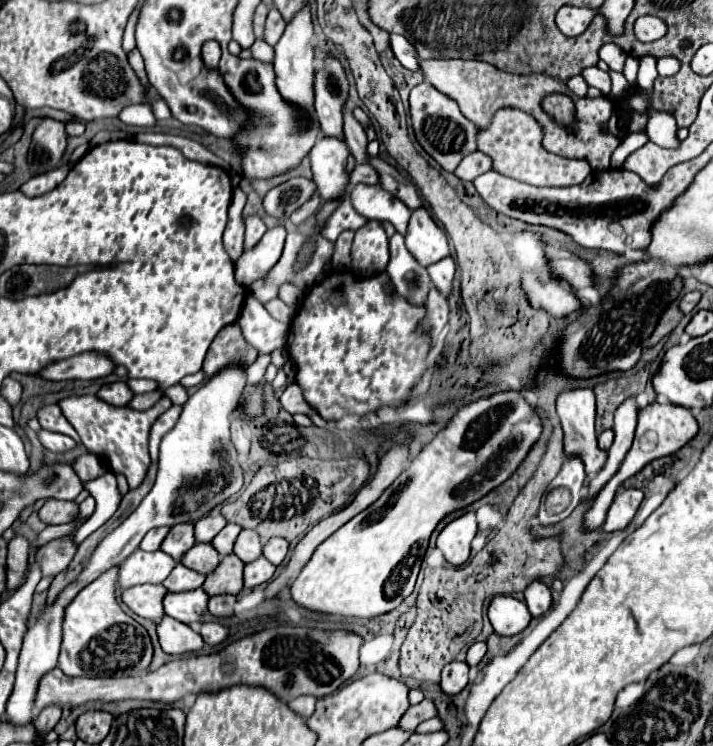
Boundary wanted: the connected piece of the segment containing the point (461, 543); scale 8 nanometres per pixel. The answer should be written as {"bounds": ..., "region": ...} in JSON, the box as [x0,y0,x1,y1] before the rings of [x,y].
{"bounds":[436,512,478,566],"region":[[[466,512],[442,528],[442,532],[436,538],[436,546],[442,550],[444,558],[450,564],[460,566],[470,556],[470,542],[476,536],[476,530],[478,530],[476,514]]]}

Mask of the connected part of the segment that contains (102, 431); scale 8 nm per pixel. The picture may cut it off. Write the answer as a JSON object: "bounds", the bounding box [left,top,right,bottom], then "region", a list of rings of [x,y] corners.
{"bounds":[58,396,172,488],"region":[[[70,396],[64,398],[58,406],[62,408],[64,416],[74,426],[74,430],[78,430],[78,436],[82,444],[88,448],[88,452],[102,458],[114,474],[124,474],[130,488],[140,486],[150,466],[148,432],[156,418],[172,406],[172,402],[166,396],[162,396],[162,400],[158,400],[150,410],[144,412],[132,410],[128,406],[126,408],[110,406],[102,402],[98,396]]]}

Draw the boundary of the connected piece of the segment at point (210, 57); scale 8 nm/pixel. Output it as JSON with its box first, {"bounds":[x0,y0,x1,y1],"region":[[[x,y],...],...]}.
{"bounds":[202,40,220,68],"region":[[[208,40],[202,46],[202,58],[204,58],[208,68],[216,68],[218,60],[220,60],[220,44],[216,40]]]}

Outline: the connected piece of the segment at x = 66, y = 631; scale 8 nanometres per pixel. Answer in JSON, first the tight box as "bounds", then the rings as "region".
{"bounds":[58,566,152,678],"region":[[[118,566],[106,570],[84,586],[80,594],[66,606],[62,622],[62,646],[58,666],[66,676],[88,676],[88,678],[122,678],[144,674],[152,660],[152,642],[144,626],[132,620],[118,606],[116,600]]]}

